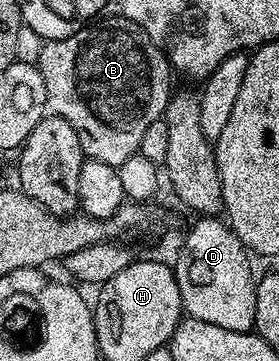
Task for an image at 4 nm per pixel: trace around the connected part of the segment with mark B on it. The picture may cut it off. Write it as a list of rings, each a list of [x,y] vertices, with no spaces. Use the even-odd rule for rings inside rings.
[[[104,17],[71,36],[46,41],[35,64],[41,69],[43,84],[47,84],[48,109],[75,128],[82,155],[103,164],[119,167],[123,160],[127,160],[127,156],[138,153],[143,132],[147,132],[149,125],[163,117],[165,105],[171,97],[168,58],[161,47],[145,35],[143,28],[139,28],[139,24],[126,18]]]

